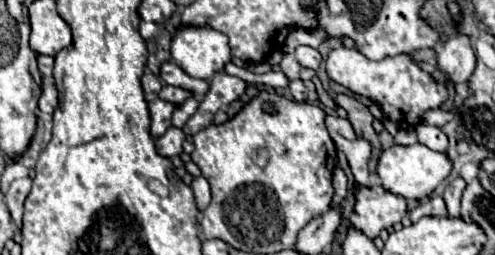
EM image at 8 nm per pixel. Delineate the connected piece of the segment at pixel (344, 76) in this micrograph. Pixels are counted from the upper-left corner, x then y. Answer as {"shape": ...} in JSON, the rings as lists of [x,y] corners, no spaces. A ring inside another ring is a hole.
{"shape":[[[340,46],[328,54],[326,70],[334,82],[350,88],[360,96],[378,102],[384,114],[390,120],[398,122],[398,126],[404,130],[416,128],[420,124],[422,114],[428,108],[440,108],[440,104],[448,98],[446,86],[434,82],[432,76],[422,68],[418,68],[418,64],[408,54],[398,54],[394,58],[382,58],[382,60],[368,60],[356,48]]]}

